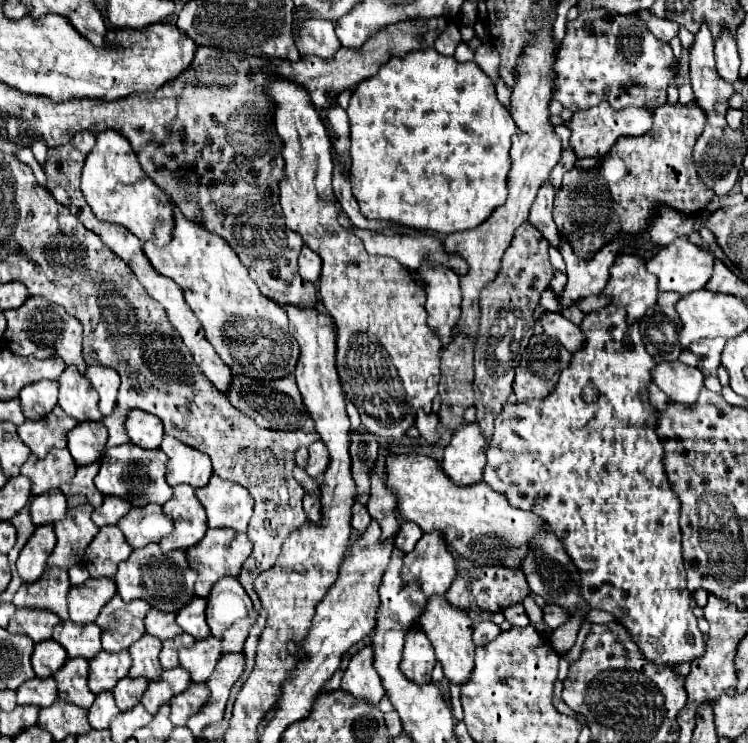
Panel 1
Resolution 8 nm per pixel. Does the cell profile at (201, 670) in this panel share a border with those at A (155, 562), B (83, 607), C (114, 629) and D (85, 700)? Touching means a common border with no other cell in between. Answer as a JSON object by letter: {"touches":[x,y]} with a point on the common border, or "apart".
{"A":"apart","B":"apart","C":"apart","D":"apart"}

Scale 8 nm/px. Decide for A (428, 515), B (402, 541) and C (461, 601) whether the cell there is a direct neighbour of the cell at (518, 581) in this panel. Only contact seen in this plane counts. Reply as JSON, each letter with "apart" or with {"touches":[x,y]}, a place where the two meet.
{"A":{"touches":[498,564]},"B":"apart","C":{"touches":[468,590]}}

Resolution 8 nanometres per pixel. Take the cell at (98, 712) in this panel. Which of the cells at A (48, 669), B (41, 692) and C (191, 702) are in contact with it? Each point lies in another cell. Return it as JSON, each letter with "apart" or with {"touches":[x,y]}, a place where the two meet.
{"A":"apart","B":"apart","C":"apart"}

